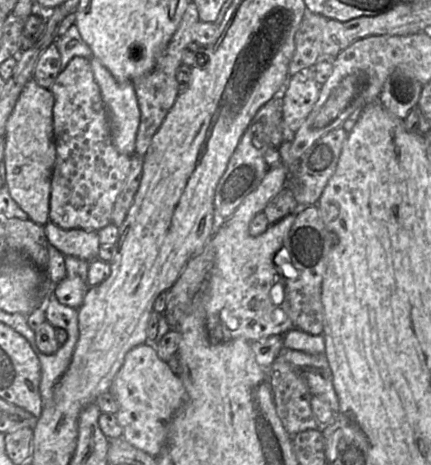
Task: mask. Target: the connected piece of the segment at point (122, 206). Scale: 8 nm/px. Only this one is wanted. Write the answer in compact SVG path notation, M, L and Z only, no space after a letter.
M134 153L130 156L130 160L127 178L115 200L111 214L111 223L114 223L118 228L126 218L142 178L144 156Z

